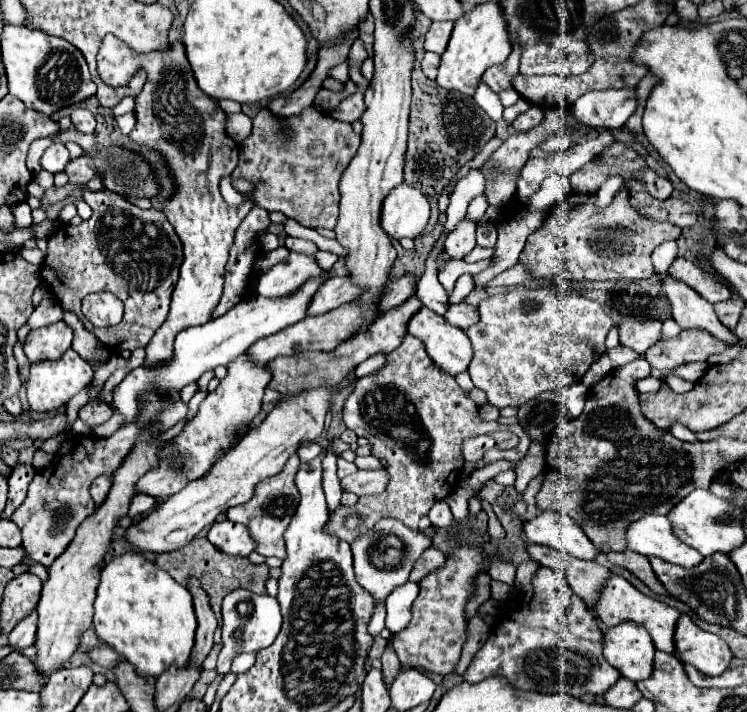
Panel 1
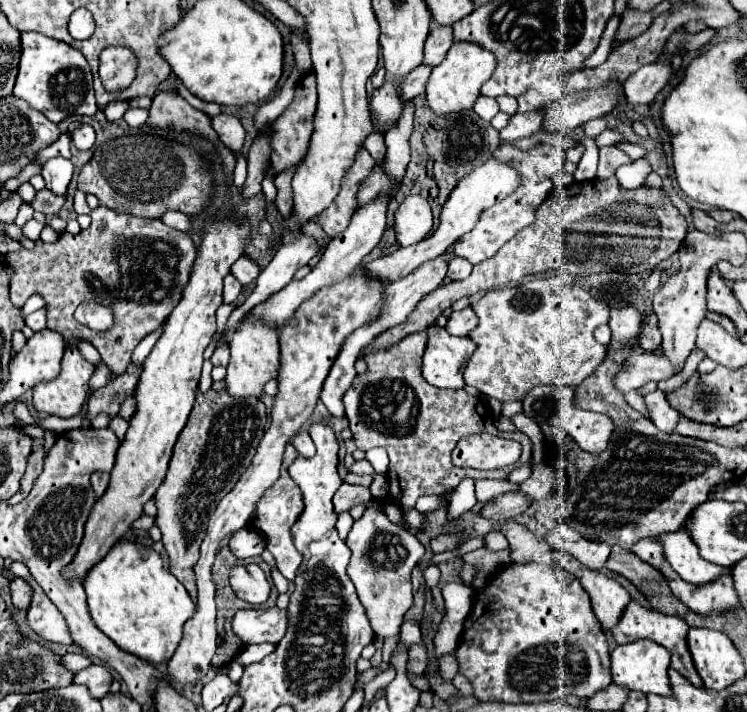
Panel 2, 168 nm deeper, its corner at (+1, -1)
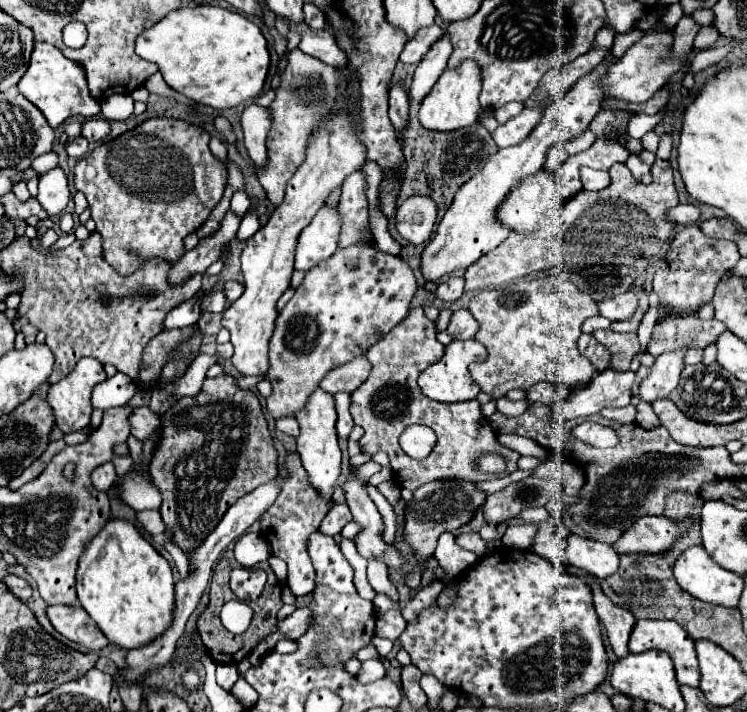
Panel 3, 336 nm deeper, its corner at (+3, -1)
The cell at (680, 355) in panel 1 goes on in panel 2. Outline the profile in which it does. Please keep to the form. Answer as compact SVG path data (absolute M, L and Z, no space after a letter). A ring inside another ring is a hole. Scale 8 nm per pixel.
M633 354L623 368L619 370L619 374L615 374L615 388L623 394L627 394L629 390L637 390L643 384L655 380L665 380L671 378L671 362L667 362L667 358L663 358L661 354Z

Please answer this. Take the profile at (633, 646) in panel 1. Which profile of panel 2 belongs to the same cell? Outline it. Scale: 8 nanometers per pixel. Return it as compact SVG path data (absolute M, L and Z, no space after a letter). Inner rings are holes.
M639 640L631 644L617 646L611 654L611 674L613 682L619 686L625 686L629 690L639 690L645 694L659 694L659 696L671 696L671 684L669 684L669 670L671 654L667 648L651 642L651 640Z

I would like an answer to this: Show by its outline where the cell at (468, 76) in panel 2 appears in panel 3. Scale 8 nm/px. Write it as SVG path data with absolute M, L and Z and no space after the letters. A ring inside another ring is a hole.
M473 60L461 62L453 70L445 70L435 82L431 92L423 98L419 108L419 122L429 130L459 130L471 126L477 120L479 112L479 92L481 92L481 68Z

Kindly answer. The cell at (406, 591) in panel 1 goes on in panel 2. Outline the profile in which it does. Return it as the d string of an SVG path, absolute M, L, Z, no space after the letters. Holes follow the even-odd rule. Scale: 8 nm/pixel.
M403 622L401 626L401 642L403 644L419 644L421 642L421 630L419 630L419 622Z

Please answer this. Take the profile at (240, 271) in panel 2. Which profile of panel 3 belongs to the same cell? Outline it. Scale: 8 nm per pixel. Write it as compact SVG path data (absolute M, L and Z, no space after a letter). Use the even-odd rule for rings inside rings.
M231 280L231 282L225 282L225 294L227 294L227 300L237 300L241 294L243 294L243 284L241 282L235 282L235 280Z

